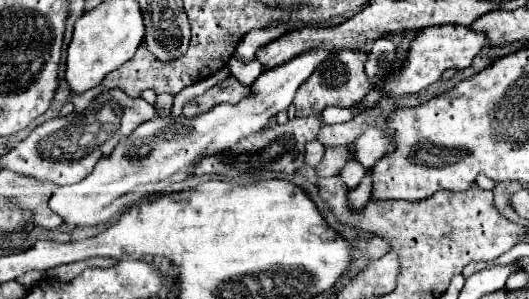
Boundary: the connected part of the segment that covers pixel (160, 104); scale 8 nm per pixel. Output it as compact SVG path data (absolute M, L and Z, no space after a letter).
M158 94L158 100L154 104L156 110L158 110L158 116L168 116L170 114L172 100L174 100L174 96L170 96L170 94Z

